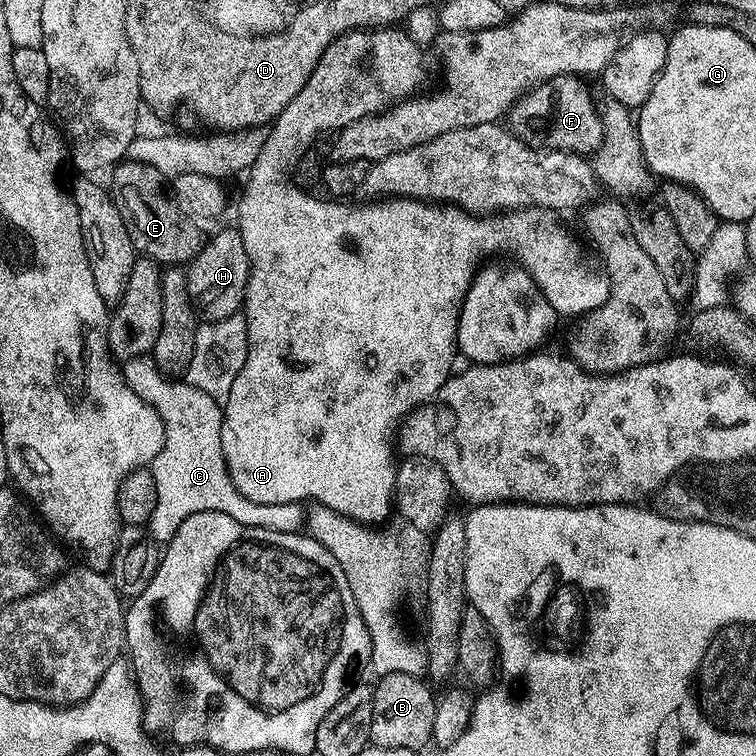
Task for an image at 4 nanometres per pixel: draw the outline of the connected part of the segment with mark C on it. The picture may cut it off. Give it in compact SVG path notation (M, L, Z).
M151 355L125 361L122 366L124 381L142 402L146 402L162 418L164 423L164 445L151 462L151 470L154 474L154 486L158 490L158 502L154 506L154 514L148 519L147 529L153 540L167 542L174 538L178 526L190 514L198 514L202 510L214 510L218 514L230 514L234 522L251 528L262 530L274 530L275 532L300 532L306 524L306 508L303 503L298 504L263 504L262 502L250 502L246 494L234 486L234 482L228 473L228 463L222 454L222 422L224 410L221 401L210 398L202 390L188 384L187 379L173 378L171 375L161 372Z

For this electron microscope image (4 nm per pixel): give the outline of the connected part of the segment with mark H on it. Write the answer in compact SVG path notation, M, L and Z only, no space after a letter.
M235 227L207 237L206 243L187 265L188 289L192 307L205 321L221 320L237 315L244 307L244 295L248 290L252 262L246 254L239 231Z

